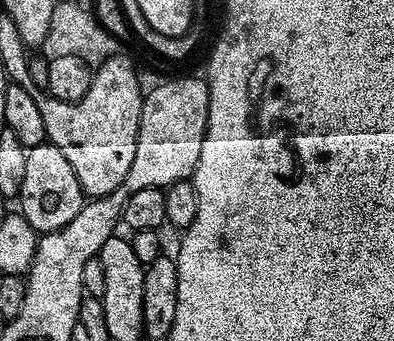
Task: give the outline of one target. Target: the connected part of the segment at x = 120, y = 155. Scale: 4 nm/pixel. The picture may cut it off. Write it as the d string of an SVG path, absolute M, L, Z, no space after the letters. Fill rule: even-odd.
M121 55L106 56L96 65L87 94L83 94L83 98L79 98L77 102L63 102L50 96L45 90L33 92L35 106L39 106L39 111L43 113L43 126L48 143L63 150L67 162L71 162L71 170L75 170L75 178L79 178L79 186L89 198L106 196L117 189L123 178L127 178L127 170L131 170L131 161L135 158L135 142L139 134L143 95L137 81L138 69L133 69L132 62Z

